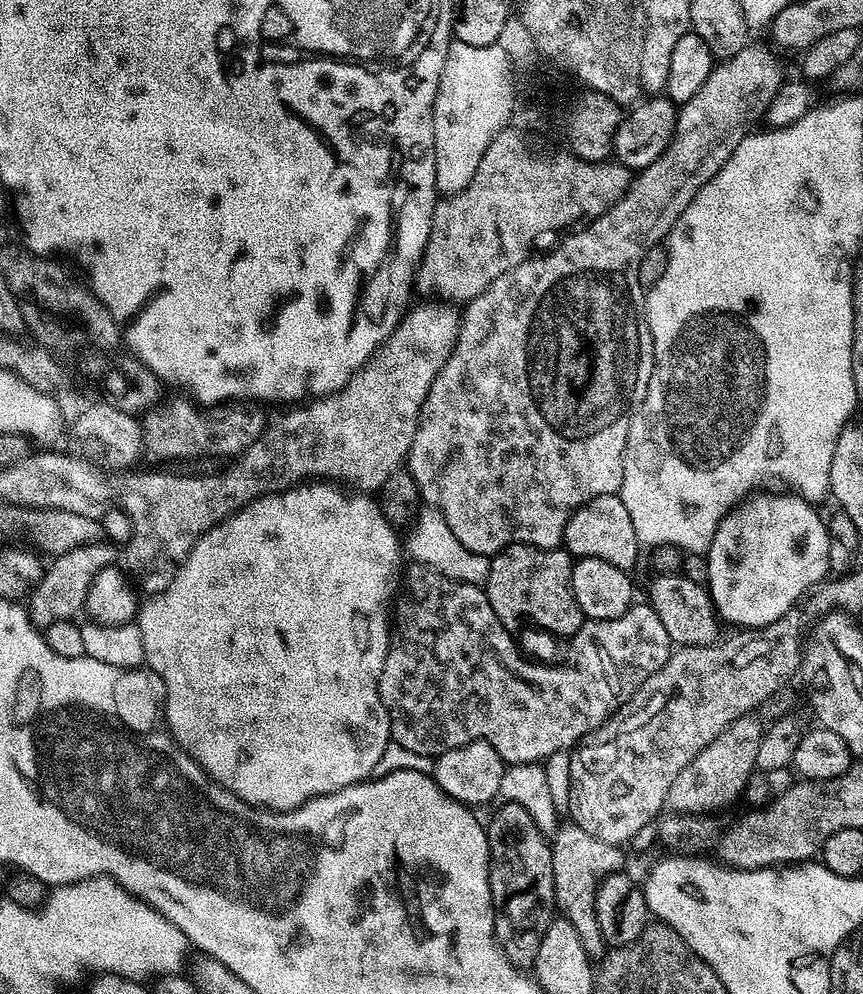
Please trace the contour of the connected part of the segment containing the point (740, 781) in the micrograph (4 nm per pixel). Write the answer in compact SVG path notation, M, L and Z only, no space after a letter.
M749 714L730 722L702 754L698 754L686 766L674 783L670 785L670 794L666 794L666 808L669 813L681 816L704 816L716 814L728 808L744 795L744 788L750 774L757 771L758 742L762 742L765 725L760 724L759 715Z

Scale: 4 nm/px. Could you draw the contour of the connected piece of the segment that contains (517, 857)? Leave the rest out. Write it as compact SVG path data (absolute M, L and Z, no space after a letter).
M501 803L501 808L492 816L492 821L487 821L486 831L488 833L488 881L492 891L492 913L494 914L494 930L496 931L496 941L500 944L500 949L506 954L506 958L517 968L528 970L535 965L538 958L538 946L542 946L542 938L554 918L554 909L556 908L556 895L554 894L554 870L552 869L552 845L549 837L534 822L534 818L527 813L527 810L515 803Z

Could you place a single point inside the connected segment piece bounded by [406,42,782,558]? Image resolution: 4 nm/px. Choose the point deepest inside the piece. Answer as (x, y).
(527, 422)

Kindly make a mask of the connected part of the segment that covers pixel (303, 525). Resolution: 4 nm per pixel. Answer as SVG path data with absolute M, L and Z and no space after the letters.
M305 482L298 484L294 488L285 488L282 492L271 492L268 496L260 496L256 500L239 508L231 516L227 516L223 522L211 528L190 550L190 554L180 564L178 574L161 592L149 595L148 600L139 605L138 623L140 633L142 634L142 646L144 647L144 659L147 667L154 673L155 679L168 687L168 696L162 700L162 716L166 721L166 727L172 734L172 739L176 741L176 746L193 760L199 768L202 768L215 784L221 784L226 790L230 790L238 798L242 798L248 804L256 808L268 808L271 812L289 812L298 806L302 806L307 800L312 800L315 796L325 796L331 792L337 792L343 788L349 788L352 784L359 784L372 776L374 766L382 757L383 751L389 741L392 740L392 731L390 730L390 718L386 706L380 697L380 675L382 666L386 662L388 653L388 641L390 639L390 609L394 604L394 597L402 584L402 568L400 572L400 552L402 556L402 540L396 537L396 532L392 529L392 524L388 521L389 513L385 511L379 503L372 501L373 497L368 494L353 494L351 491L339 492L337 485L332 482Z

